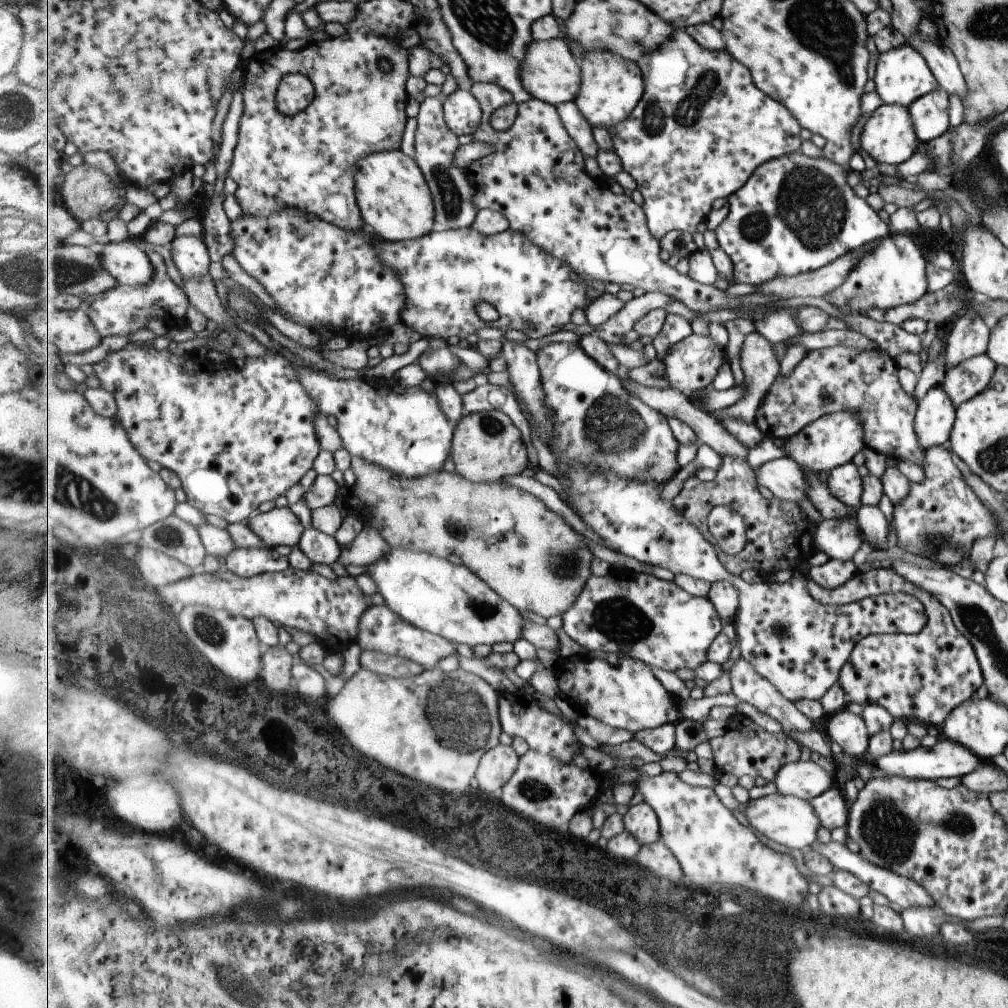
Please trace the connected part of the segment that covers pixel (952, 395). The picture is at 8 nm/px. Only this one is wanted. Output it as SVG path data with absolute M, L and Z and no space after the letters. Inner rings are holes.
M986 354L971 357L948 369L941 386L957 408L987 388L997 367Z

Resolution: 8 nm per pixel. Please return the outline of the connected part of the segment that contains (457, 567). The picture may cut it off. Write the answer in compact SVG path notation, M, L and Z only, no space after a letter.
M392 546L390 553L377 564L368 567L369 576L375 581L386 605L411 624L445 637L454 643L465 643L470 647L478 644L496 644L510 641L516 644L525 636L527 621L522 618L520 609L505 600L488 582L485 582L466 564L454 564L445 557L430 552L416 551L406 547Z

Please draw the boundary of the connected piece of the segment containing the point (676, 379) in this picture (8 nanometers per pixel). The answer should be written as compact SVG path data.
M695 333L683 342L671 348L671 354L666 359L659 359L666 366L666 375L674 389L684 392L698 392L713 387L725 363L729 362L726 347L716 346L716 340L709 335Z

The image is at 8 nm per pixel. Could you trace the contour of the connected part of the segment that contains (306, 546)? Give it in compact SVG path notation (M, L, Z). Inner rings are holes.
M315 527L306 530L300 544L304 553L315 563L331 565L340 562L343 554L343 547L335 536Z

